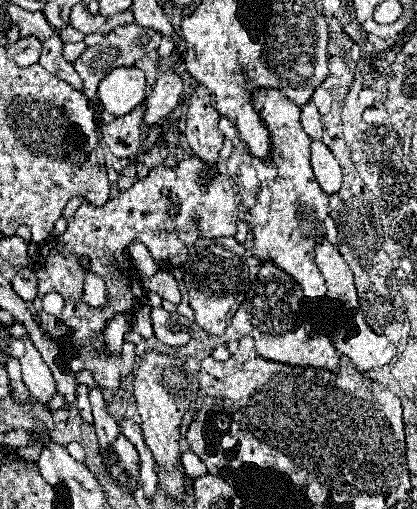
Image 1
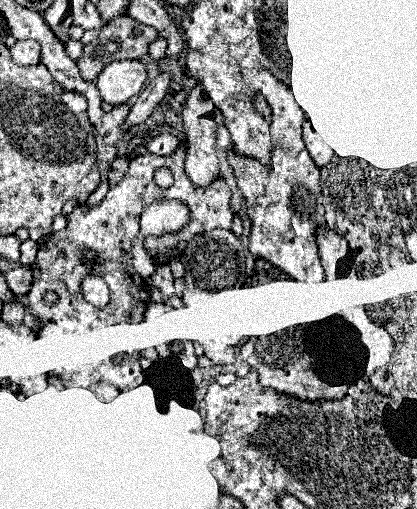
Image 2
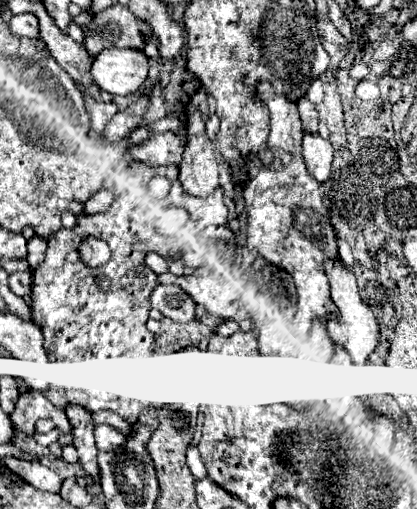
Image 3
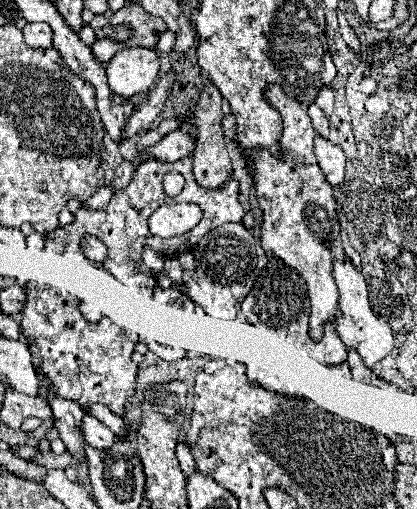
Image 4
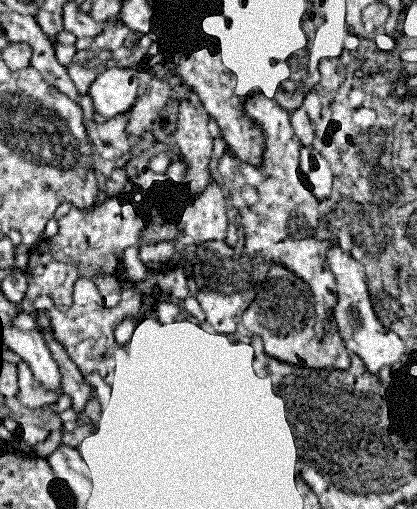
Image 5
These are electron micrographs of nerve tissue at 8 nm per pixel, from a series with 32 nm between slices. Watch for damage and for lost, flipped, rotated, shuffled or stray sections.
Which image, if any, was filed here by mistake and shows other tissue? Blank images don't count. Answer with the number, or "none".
none

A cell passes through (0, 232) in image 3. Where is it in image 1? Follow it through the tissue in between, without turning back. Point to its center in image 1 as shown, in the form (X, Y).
(13, 249)

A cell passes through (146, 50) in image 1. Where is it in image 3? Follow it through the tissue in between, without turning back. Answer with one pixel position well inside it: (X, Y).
(119, 27)

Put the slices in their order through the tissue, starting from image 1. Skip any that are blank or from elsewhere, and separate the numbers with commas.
1, 5, 2, 4, 3

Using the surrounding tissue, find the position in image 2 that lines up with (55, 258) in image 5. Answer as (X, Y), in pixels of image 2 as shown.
(63, 251)

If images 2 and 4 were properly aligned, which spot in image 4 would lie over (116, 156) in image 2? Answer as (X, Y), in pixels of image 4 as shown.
(124, 158)

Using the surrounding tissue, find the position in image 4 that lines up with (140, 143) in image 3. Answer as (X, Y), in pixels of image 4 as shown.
(152, 142)

